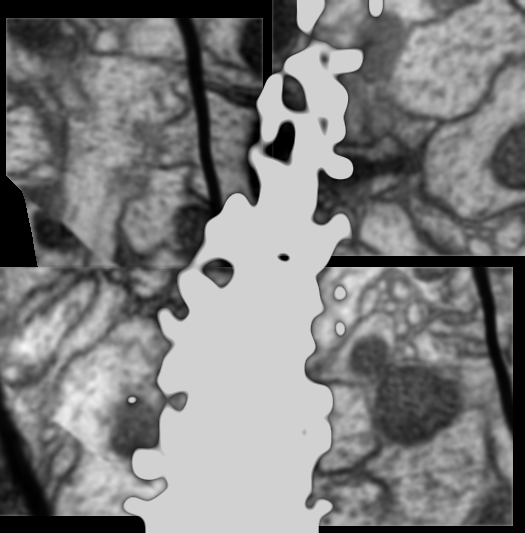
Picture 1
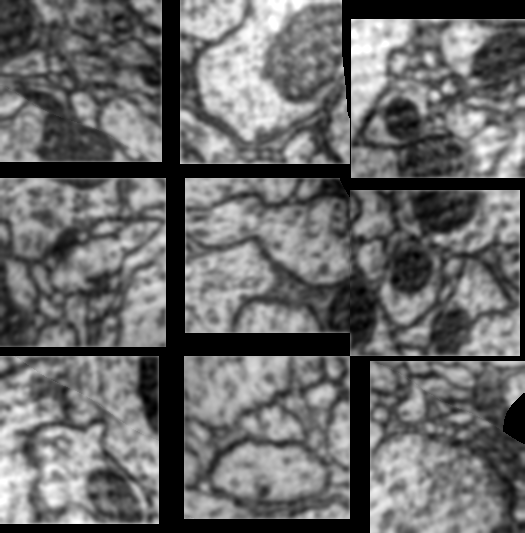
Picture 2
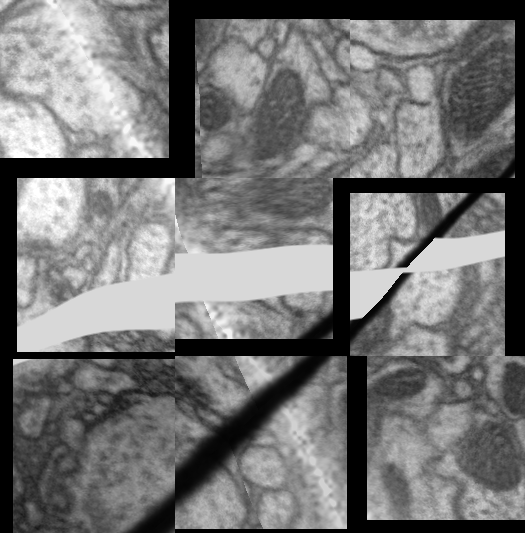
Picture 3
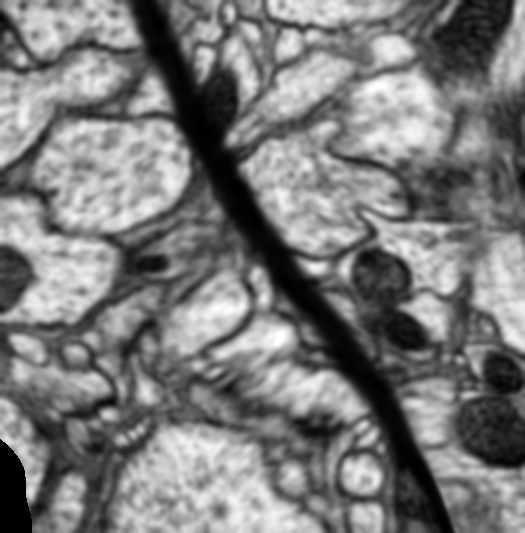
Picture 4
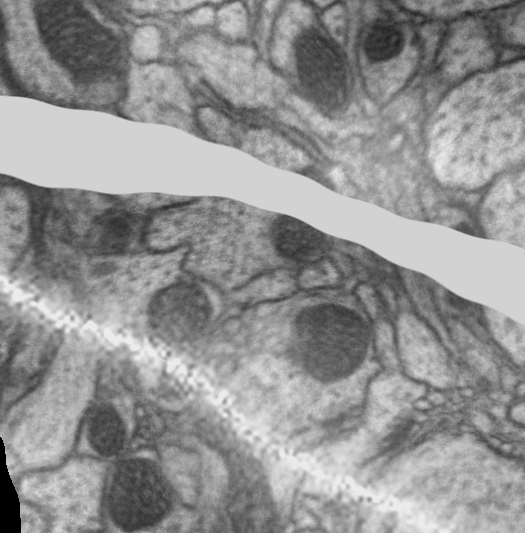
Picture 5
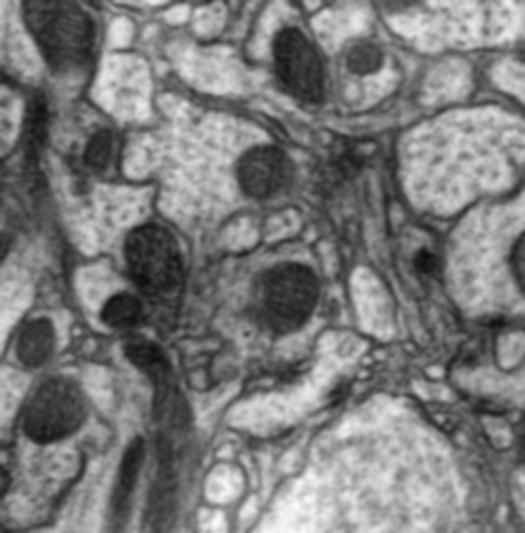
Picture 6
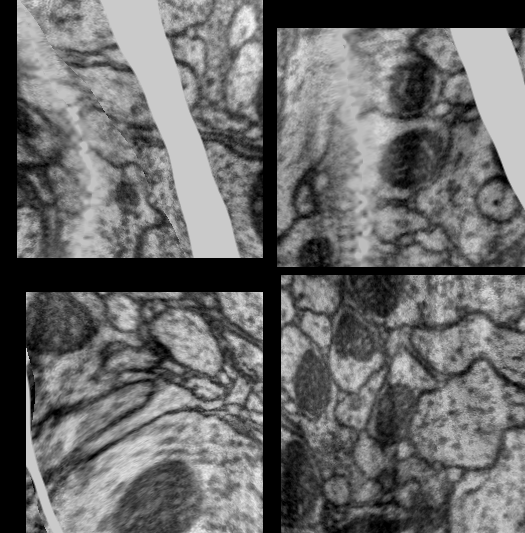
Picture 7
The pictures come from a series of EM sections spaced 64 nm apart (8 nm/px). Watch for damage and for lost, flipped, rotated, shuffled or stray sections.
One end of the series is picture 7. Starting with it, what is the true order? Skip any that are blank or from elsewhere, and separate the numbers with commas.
7, 1, 2, 4, 5, 6, 3

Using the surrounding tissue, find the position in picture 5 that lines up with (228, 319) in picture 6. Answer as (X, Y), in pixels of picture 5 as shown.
(268, 362)

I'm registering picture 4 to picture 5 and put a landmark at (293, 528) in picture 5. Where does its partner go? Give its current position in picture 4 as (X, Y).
(376, 450)

